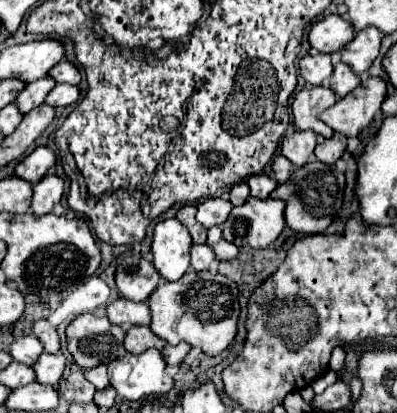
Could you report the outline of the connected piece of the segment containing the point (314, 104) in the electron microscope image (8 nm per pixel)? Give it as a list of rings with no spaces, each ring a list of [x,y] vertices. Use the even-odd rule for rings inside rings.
[[[315,86],[315,88],[303,88],[295,94],[295,100],[291,104],[293,108],[293,122],[299,130],[313,130],[321,134],[323,138],[333,136],[333,130],[321,122],[319,114],[333,106],[337,102],[337,96],[327,86]]]

